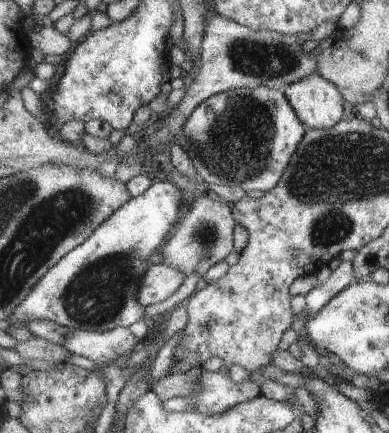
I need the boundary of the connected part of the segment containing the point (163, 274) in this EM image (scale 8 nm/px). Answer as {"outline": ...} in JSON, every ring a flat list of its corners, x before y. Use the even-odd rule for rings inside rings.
{"outline":[[164,263,155,264,143,277,141,291,139,291,139,303,143,307,161,303,161,301,169,299,183,283,185,283,183,271,169,267]]}

